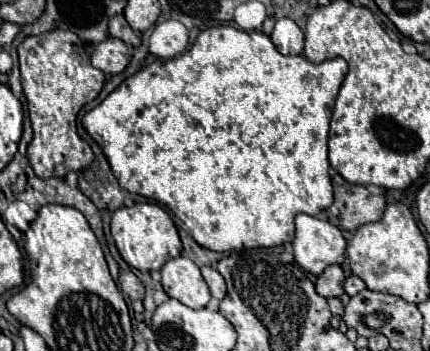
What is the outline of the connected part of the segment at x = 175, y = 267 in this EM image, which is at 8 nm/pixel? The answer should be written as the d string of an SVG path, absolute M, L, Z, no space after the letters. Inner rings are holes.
M186 256L172 258L164 264L162 286L170 298L180 300L188 308L204 308L212 298L200 268Z

